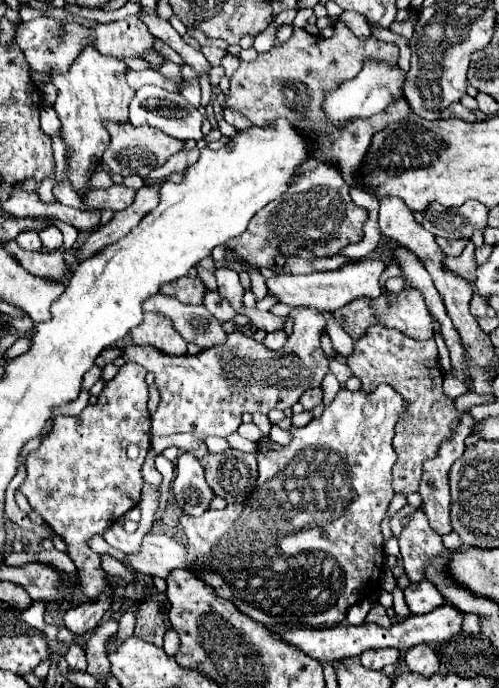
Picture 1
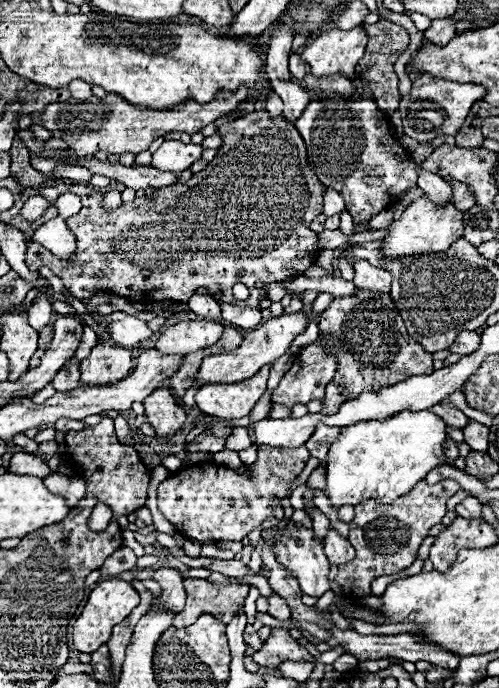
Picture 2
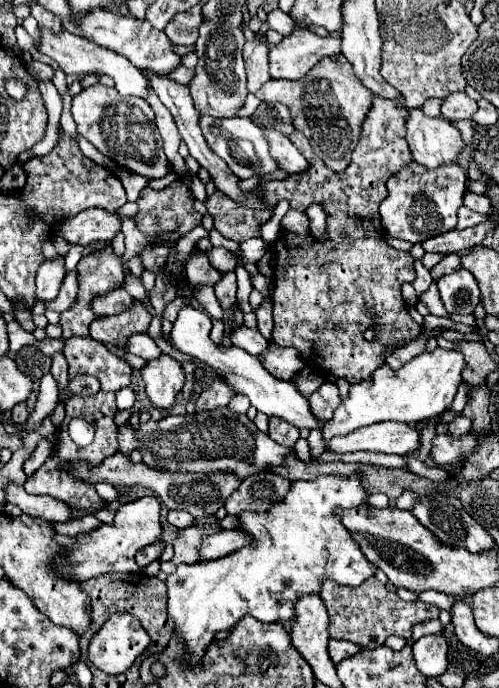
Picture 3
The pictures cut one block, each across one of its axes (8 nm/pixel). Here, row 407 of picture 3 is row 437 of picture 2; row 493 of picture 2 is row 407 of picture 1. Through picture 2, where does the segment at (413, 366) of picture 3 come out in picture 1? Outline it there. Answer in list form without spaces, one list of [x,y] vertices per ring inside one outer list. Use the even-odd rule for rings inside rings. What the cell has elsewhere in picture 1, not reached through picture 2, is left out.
[[[380,384],[374,392],[350,392],[346,388],[342,388],[336,398],[332,400],[332,404],[328,404],[322,412],[322,416],[318,420],[312,420],[308,426],[304,428],[290,428],[292,432],[292,442],[288,446],[278,446],[272,444],[272,450],[260,452],[258,454],[258,484],[254,494],[242,502],[242,504],[228,504],[224,510],[208,510],[204,512],[200,518],[196,516],[182,516],[180,518],[180,526],[184,530],[184,534],[188,536],[186,544],[176,542],[174,538],[166,536],[166,534],[158,534],[158,532],[150,532],[148,536],[144,536],[142,542],[142,550],[140,554],[128,554],[128,564],[138,572],[138,574],[148,574],[148,576],[160,576],[166,578],[168,572],[172,572],[172,568],[184,568],[184,570],[192,570],[196,576],[200,576],[200,580],[204,580],[208,586],[212,586],[212,590],[216,592],[216,596],[230,600],[232,604],[236,604],[236,608],[250,616],[252,620],[264,624],[264,626],[272,626],[276,628],[278,624],[284,626],[308,626],[308,628],[332,628],[340,622],[346,620],[346,612],[350,606],[354,606],[356,602],[368,598],[376,586],[378,586],[378,578],[382,573],[383,565],[376,565],[376,563],[384,564],[384,538],[380,532],[380,522],[384,520],[386,512],[388,512],[388,504],[394,496],[394,488],[392,488],[392,468],[396,464],[396,452],[392,448],[392,436],[394,436],[394,428],[396,422],[400,420],[400,416],[404,416],[408,408],[408,402],[402,400],[402,396],[392,390],[390,384]],[[318,450],[318,452],[312,452]],[[324,450],[324,452],[322,452]],[[296,506],[302,506],[304,512],[296,512]],[[276,546],[282,554],[276,554]],[[375,558],[380,558],[380,561],[374,561]],[[196,566],[196,568],[194,568]]]

